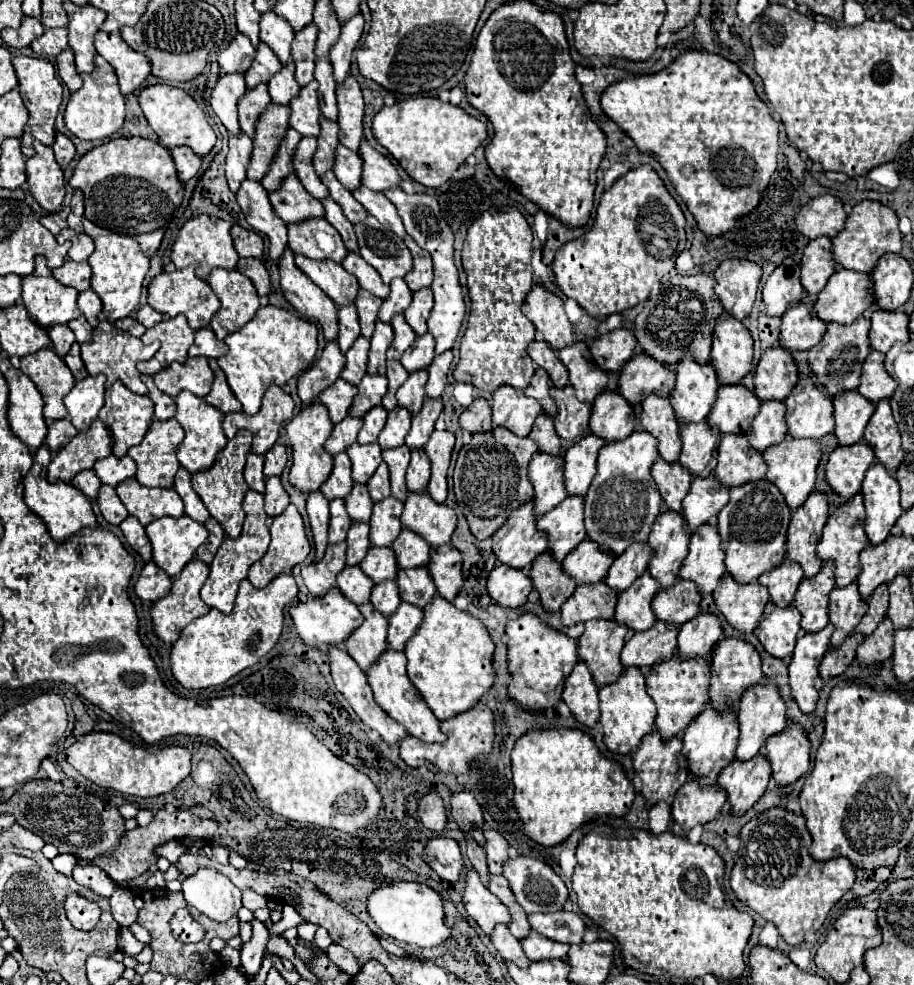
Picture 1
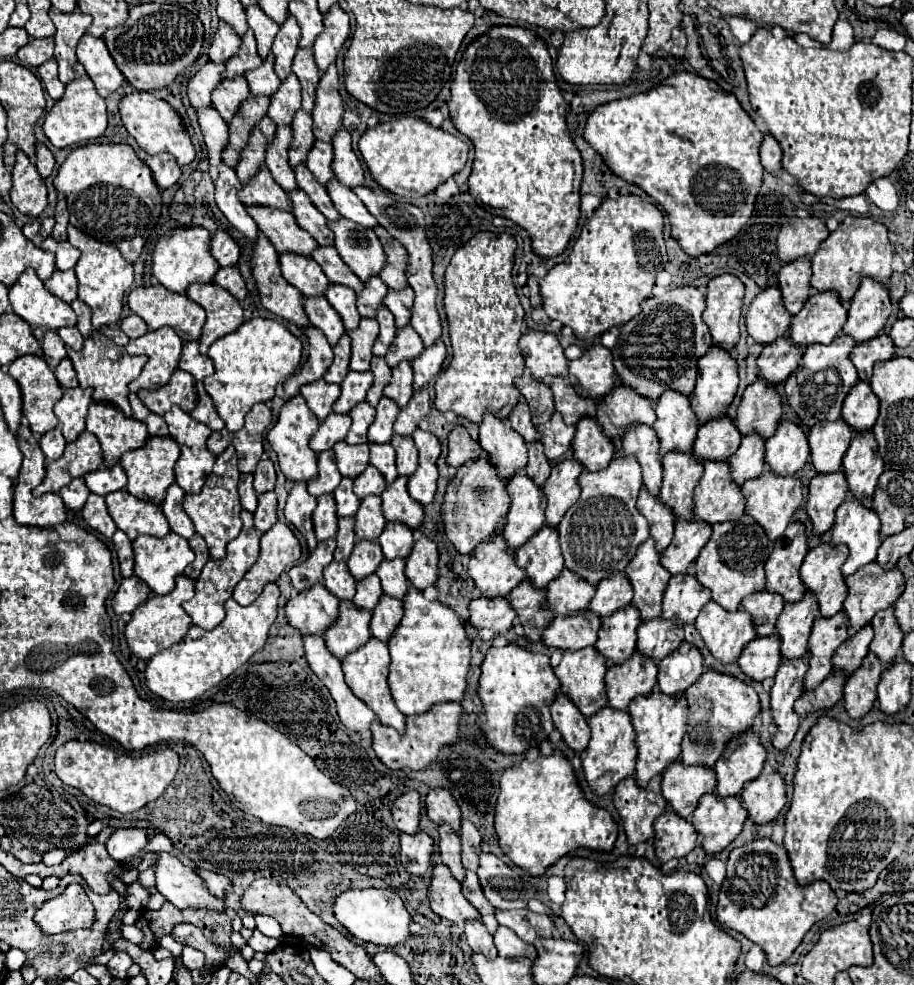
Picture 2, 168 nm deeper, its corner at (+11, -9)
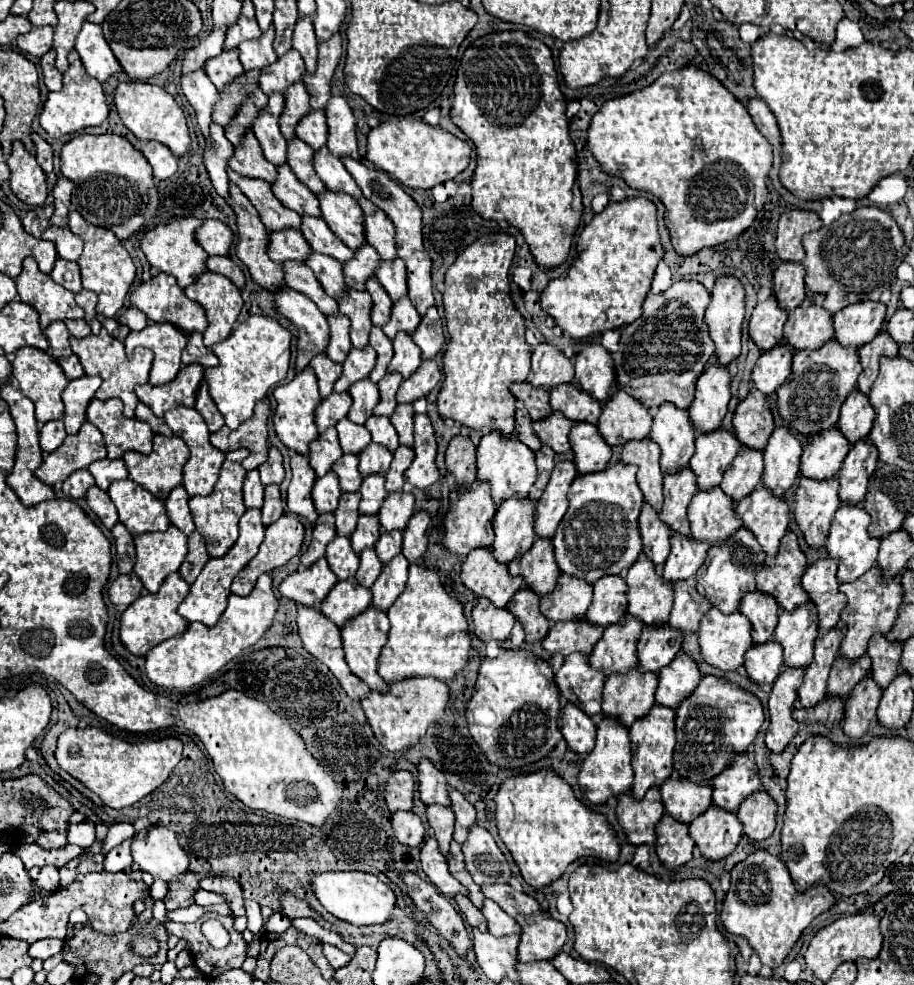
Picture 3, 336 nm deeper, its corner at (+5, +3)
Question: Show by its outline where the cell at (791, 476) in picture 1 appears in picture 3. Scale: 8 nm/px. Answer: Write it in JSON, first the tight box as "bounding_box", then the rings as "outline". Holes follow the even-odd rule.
{"bounding_box":[735,485,789,557],"outline":[[[761,485],[751,493],[751,497],[739,501],[735,515],[743,521],[743,527],[755,535],[763,551],[769,557],[775,557],[779,541],[789,527],[789,505],[785,499],[775,501],[775,497],[771,497],[771,493]]]}

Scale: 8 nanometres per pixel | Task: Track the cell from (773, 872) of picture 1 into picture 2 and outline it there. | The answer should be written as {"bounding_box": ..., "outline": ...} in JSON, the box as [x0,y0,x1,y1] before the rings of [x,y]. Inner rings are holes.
{"bounding_box":[717,837,837,965],"outline":[[[765,837],[731,851],[727,877],[719,891],[717,921],[763,947],[771,965],[781,965],[791,957],[813,923],[829,915],[835,905],[837,895],[827,881],[813,881],[811,885],[797,883],[785,847]]]}

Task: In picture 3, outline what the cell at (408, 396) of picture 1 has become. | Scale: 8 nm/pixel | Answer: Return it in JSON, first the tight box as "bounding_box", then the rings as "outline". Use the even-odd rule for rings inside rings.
{"bounding_box":[387,331,421,379],"outline":[[[401,331],[393,339],[393,349],[395,349],[395,355],[393,355],[391,363],[387,365],[387,371],[389,373],[397,371],[397,373],[401,373],[407,379],[421,365],[419,347],[411,341],[411,337],[407,333]]]}

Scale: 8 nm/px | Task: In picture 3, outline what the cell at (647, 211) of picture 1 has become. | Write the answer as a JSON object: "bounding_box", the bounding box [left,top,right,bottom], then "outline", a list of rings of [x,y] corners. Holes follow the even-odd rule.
{"bounding_box":[541,199,663,339],"outline":[[[627,199],[621,203],[609,203],[593,221],[583,229],[577,241],[577,257],[565,275],[553,279],[541,293],[541,307],[555,319],[555,325],[569,333],[573,339],[583,339],[607,329],[619,329],[641,317],[641,305],[649,293],[653,273],[663,257],[663,245],[657,233],[657,211],[647,199]]]}

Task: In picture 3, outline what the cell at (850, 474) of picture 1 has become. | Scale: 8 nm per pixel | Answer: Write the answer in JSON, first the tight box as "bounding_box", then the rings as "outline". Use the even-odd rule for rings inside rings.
{"bounding_box":[793,479,841,549],"outline":[[[801,479],[795,491],[793,503],[793,517],[803,533],[803,539],[809,547],[819,549],[825,545],[827,529],[835,509],[839,509],[841,501],[837,495],[839,481],[811,481]]]}

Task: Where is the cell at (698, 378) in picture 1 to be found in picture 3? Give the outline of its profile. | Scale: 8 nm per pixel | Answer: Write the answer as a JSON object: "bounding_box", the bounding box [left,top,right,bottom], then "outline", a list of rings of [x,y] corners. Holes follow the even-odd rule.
{"bounding_box":[647,405,695,473],"outline":[[[661,405],[653,417],[653,427],[647,439],[655,441],[661,449],[661,471],[663,473],[677,473],[679,469],[687,467],[693,451],[695,451],[695,427],[685,409],[675,409],[675,405]]]}

